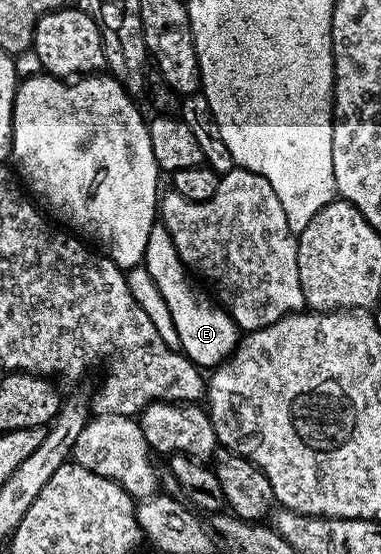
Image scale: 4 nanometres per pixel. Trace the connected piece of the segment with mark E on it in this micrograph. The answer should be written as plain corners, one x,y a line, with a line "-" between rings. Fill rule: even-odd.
161,224
154,225
149,232
142,265
153,276
153,284
157,284
165,304
169,304
173,328
177,328
179,337
178,349
200,368
214,368
226,362
239,344
241,331
206,289
198,290
191,283
192,275
180,260
171,233

